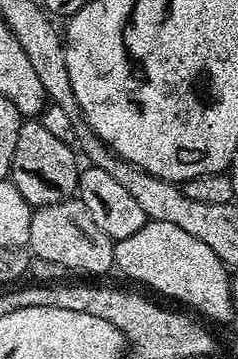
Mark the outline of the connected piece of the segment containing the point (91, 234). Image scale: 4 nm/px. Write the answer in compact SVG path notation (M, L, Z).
M75 196L64 202L40 206L32 213L27 246L34 257L63 264L71 272L103 274L115 266L115 242L97 228L85 204Z

